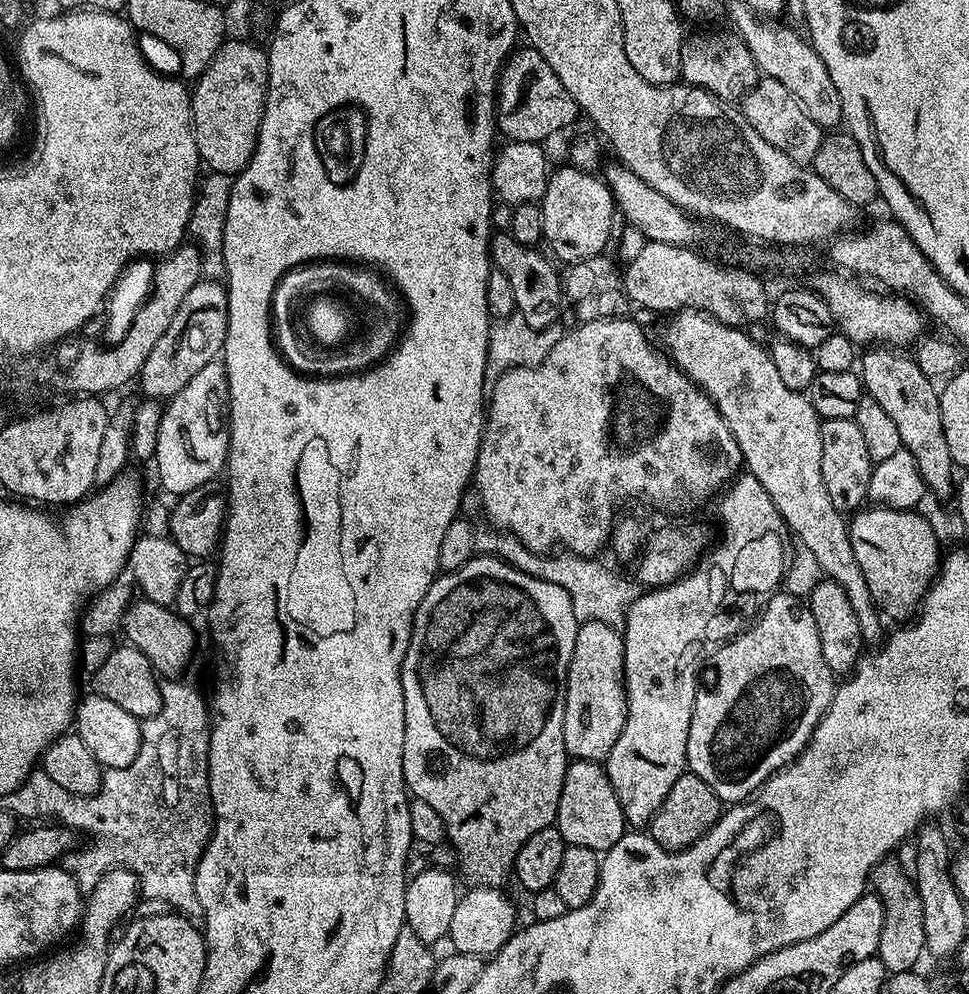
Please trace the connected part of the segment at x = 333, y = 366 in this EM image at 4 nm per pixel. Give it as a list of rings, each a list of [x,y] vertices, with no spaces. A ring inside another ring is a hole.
[[[325,260],[286,270],[286,274],[272,280],[268,308],[274,354],[281,356],[295,372],[309,378],[342,376],[375,365],[392,351],[406,324],[406,308],[397,289],[377,269],[355,262]],[[320,296],[368,296],[368,329],[353,327],[351,336],[338,342],[320,340],[312,332],[312,308],[320,304]]]

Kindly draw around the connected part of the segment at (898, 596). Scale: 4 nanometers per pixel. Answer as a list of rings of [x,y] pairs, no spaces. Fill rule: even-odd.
[[[883,506],[861,507],[847,521],[847,525],[850,543],[854,548],[855,561],[858,562],[863,577],[866,578],[866,586],[869,587],[876,607],[888,620],[890,618],[900,620],[896,622],[907,621],[924,603],[924,596],[932,587],[936,573],[940,571],[942,563],[940,545],[942,544],[937,537],[937,529],[932,528],[930,522],[920,517],[915,510]]]

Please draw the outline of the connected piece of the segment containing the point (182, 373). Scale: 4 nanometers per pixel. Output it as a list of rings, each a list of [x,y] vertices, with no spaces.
[[[202,278],[183,298],[169,329],[158,338],[157,345],[143,363],[138,377],[142,394],[149,399],[171,399],[199,370],[223,353],[227,329],[228,289],[217,280]]]

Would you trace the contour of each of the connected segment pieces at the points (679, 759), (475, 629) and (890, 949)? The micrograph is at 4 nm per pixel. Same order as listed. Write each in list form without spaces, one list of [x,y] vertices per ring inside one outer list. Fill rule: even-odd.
[[[740,474],[723,489],[722,495],[724,497],[720,500],[720,520],[724,523],[724,537],[720,540],[720,548],[714,549],[715,547],[713,547],[695,567],[685,572],[679,580],[673,581],[672,584],[666,584],[662,588],[645,591],[645,596],[644,593],[637,595],[636,599],[629,606],[628,617],[622,629],[624,638],[624,693],[628,699],[628,717],[622,726],[622,734],[618,734],[618,742],[614,742],[614,746],[610,750],[606,767],[608,769],[608,777],[610,778],[610,786],[614,786],[614,794],[618,794],[618,802],[622,802],[622,814],[625,821],[632,826],[651,825],[654,814],[660,809],[662,802],[666,802],[666,794],[670,794],[670,790],[674,787],[674,782],[678,782],[678,778],[683,776],[687,769],[688,755],[686,754],[686,742],[690,734],[690,718],[692,717],[698,691],[696,683],[700,680],[700,667],[707,660],[709,663],[710,657],[721,644],[739,636],[745,628],[749,627],[759,617],[768,604],[770,597],[776,595],[784,579],[786,569],[784,534],[786,535],[786,527],[783,518],[776,512],[770,495],[763,489],[762,483],[752,475]]]
[[[475,555],[462,570],[437,575],[426,598],[416,611],[408,649],[402,662],[400,681],[406,710],[406,738],[402,750],[402,770],[408,791],[415,799],[427,802],[438,810],[438,818],[446,826],[446,840],[452,844],[459,856],[458,868],[472,879],[471,883],[485,888],[500,888],[514,872],[516,855],[522,850],[522,842],[530,834],[555,825],[558,798],[562,794],[564,772],[570,757],[564,745],[564,715],[566,714],[566,690],[568,689],[568,667],[574,654],[577,620],[570,595],[560,586],[552,585],[542,578],[531,577],[507,561],[495,555]]]
[[[888,856],[872,871],[870,884],[873,891],[883,902],[884,918],[882,935],[879,938],[877,959],[881,960],[887,973],[913,971],[925,953],[925,920],[922,902],[911,875],[906,874],[903,866],[895,857]]]

